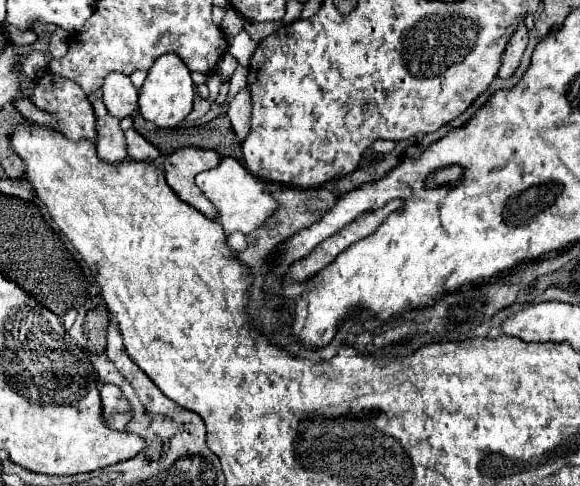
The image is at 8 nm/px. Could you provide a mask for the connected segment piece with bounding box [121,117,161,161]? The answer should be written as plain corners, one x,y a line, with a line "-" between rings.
131,117
121,119
121,129
125,133
125,141
127,141
127,155
135,161
153,161
157,159
161,153
157,147
153,147
149,141
145,141
135,129
133,129
133,121

